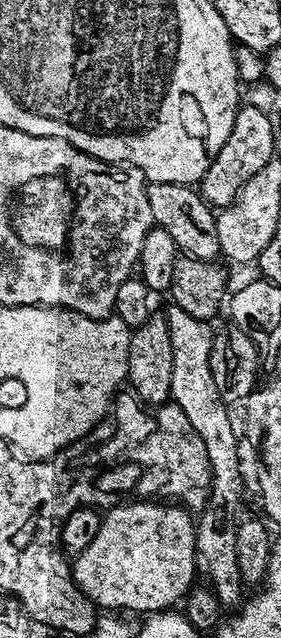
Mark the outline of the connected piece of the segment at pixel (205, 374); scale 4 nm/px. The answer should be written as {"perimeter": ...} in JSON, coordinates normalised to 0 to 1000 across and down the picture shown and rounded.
{"perimeter":[[[616,480],[594,483],[584,494],[612,533],[605,627],[633,633],[641,643],[655,643],[698,680],[712,680],[740,705],[740,724],[754,730],[747,777],[733,784],[730,796],[701,807],[690,829],[698,884],[715,895],[719,890],[733,895],[744,909],[737,914],[794,951],[836,951],[858,945],[868,925],[840,865],[847,824],[865,807],[861,721],[847,716],[854,688],[826,680],[822,661],[811,657],[815,638],[783,624],[783,611],[769,611],[769,592],[754,592],[754,542],[769,520],[765,516],[747,516],[751,509],[737,503],[683,498],[669,486],[641,486]]]}

